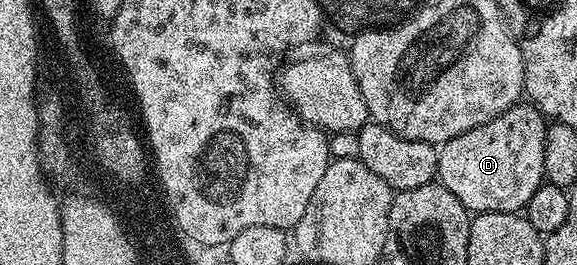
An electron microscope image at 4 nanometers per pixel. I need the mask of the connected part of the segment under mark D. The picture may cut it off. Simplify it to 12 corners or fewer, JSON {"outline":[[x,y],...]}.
{"outline":[[518,104],[440,147],[470,212],[524,211],[543,184],[546,119]]}

